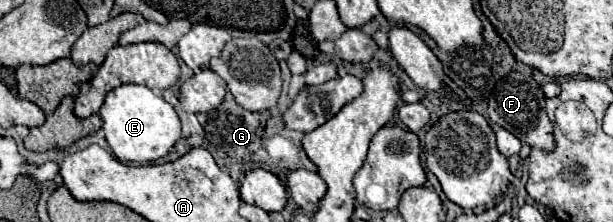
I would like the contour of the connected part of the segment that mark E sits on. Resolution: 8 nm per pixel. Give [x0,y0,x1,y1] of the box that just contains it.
[99,84,181,164]

